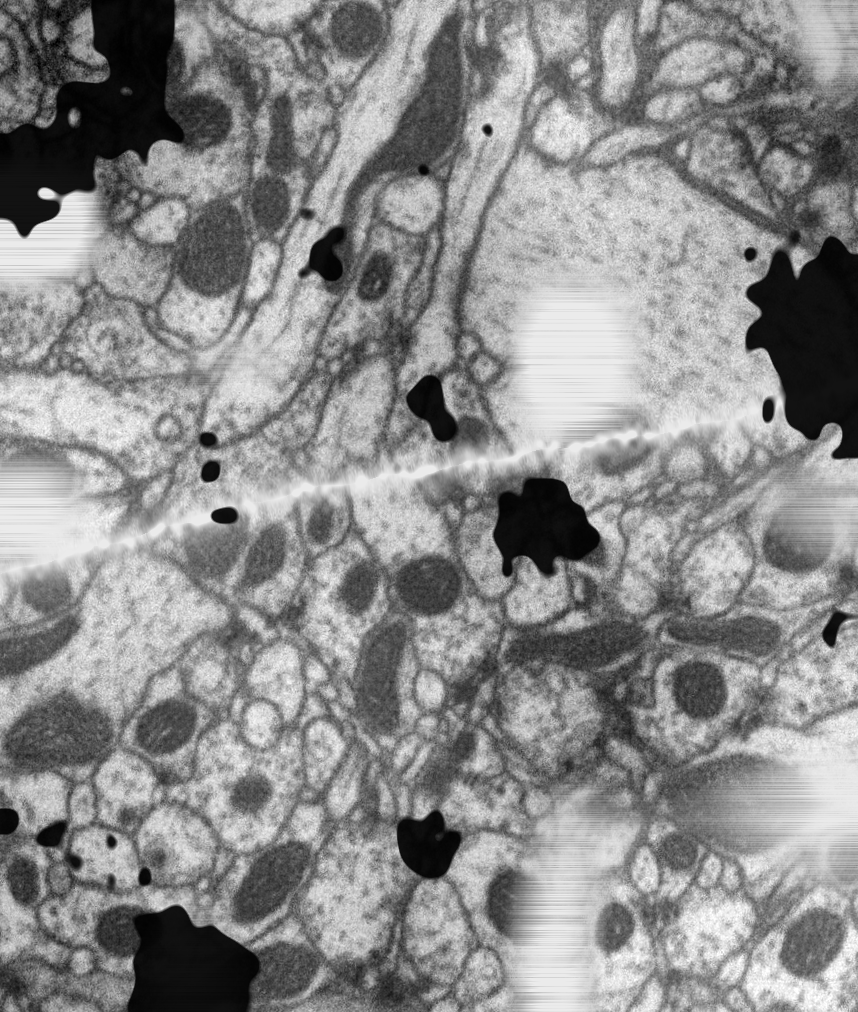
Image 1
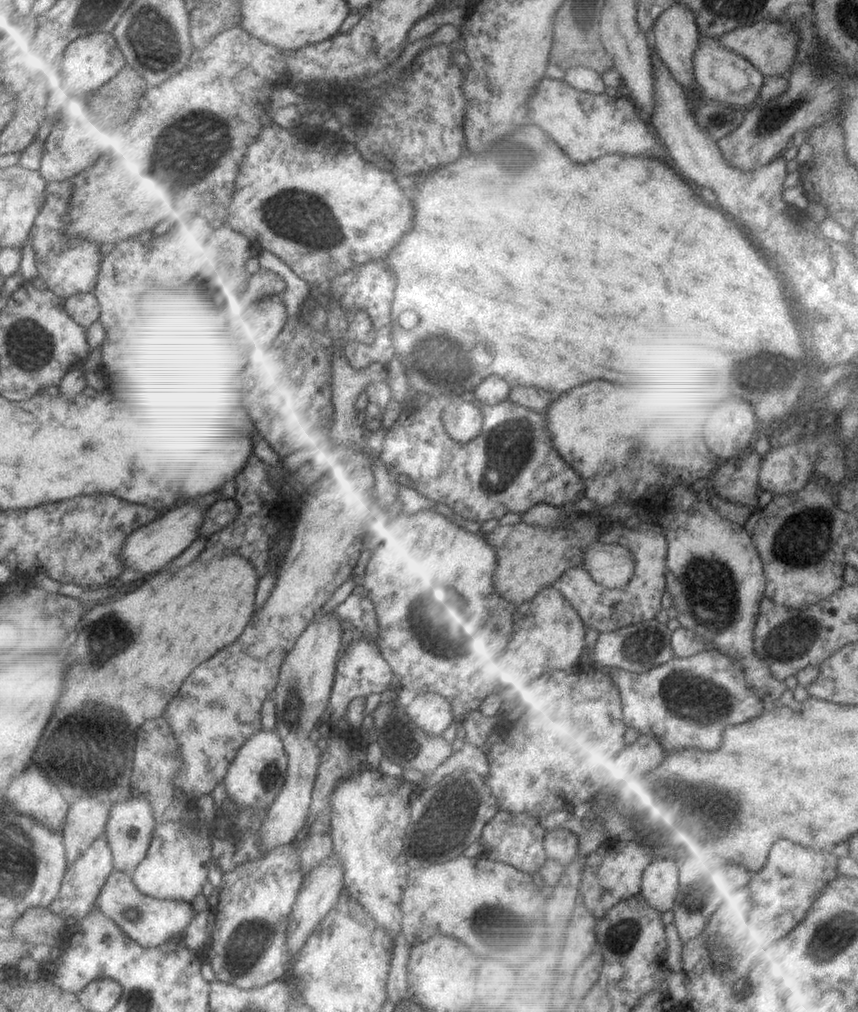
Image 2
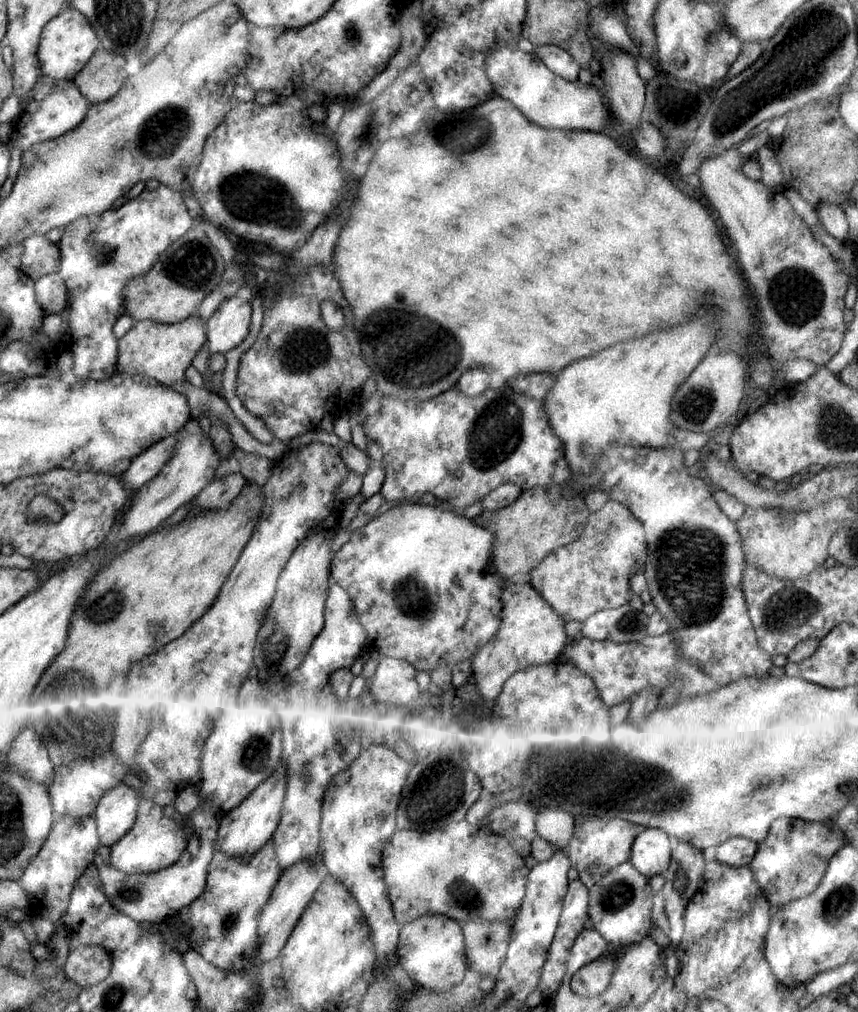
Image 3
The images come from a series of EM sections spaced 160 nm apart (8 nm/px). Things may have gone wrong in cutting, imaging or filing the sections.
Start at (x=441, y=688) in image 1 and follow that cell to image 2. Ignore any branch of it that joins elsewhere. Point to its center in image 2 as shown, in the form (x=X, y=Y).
(x=433, y=713)

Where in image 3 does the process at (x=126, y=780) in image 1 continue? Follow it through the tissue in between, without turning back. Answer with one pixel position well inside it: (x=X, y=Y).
(x=117, y=814)

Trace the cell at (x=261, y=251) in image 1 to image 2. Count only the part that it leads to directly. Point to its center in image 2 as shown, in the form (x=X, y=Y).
(x=260, y=324)

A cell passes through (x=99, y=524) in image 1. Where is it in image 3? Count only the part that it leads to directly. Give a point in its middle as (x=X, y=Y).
(x=196, y=462)

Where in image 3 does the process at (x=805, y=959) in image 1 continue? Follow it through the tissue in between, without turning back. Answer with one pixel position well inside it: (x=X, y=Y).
(x=831, y=929)

